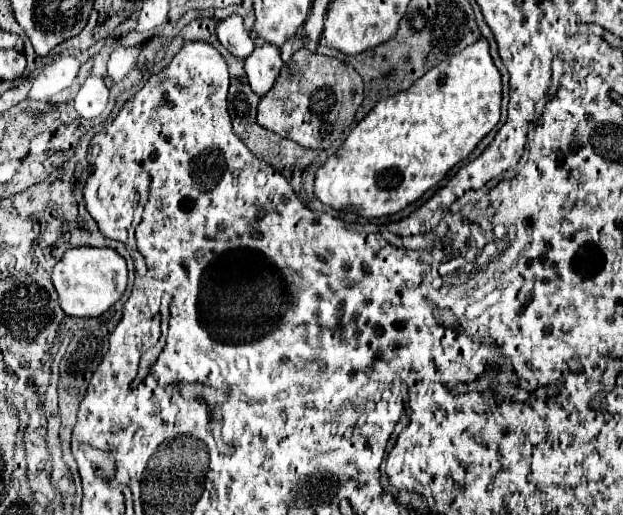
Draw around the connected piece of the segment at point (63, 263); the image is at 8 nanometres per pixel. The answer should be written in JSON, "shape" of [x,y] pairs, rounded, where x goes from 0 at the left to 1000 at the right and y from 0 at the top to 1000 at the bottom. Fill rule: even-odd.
{"shape":[[[120,480],[111,483],[82,530],[85,557],[95,573],[98,600],[114,616],[159,616],[169,608],[204,557],[201,503],[172,480]]]}

